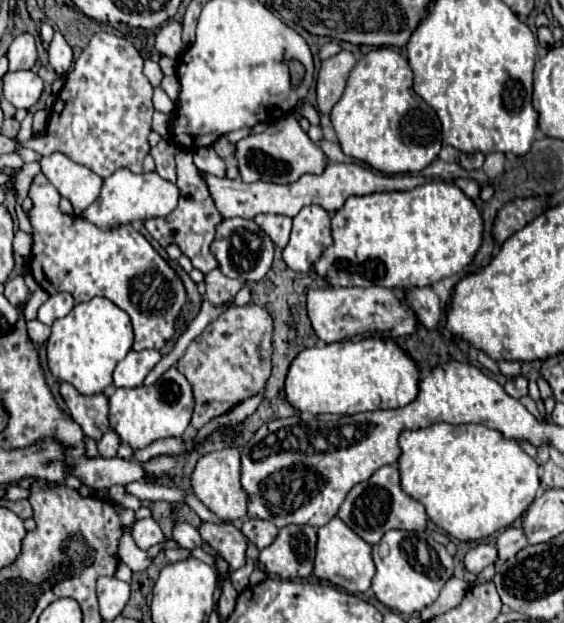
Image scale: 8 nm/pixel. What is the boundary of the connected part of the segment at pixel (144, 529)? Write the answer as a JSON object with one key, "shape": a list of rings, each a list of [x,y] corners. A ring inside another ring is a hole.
{"shape":[[[151,517],[137,521],[133,525],[131,533],[133,533],[133,539],[135,539],[137,547],[143,549],[143,551],[147,551],[151,545],[157,545],[157,543],[163,541],[163,533],[161,533],[157,521],[151,519]]]}

